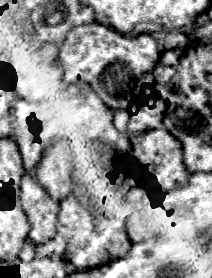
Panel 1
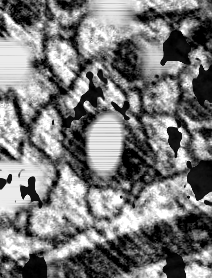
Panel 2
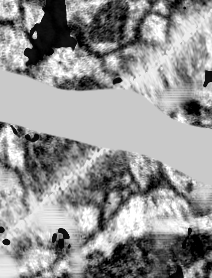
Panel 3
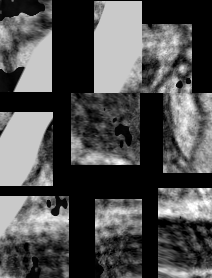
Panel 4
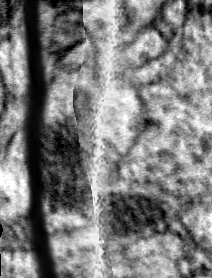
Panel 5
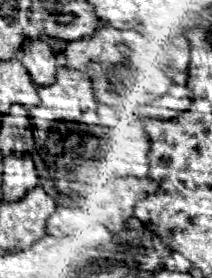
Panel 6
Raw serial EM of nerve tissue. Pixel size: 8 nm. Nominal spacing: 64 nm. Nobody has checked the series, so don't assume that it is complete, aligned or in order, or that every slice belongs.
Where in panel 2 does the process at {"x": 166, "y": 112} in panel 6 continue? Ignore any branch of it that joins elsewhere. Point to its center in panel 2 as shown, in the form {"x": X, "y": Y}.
{"x": 163, "y": 97}

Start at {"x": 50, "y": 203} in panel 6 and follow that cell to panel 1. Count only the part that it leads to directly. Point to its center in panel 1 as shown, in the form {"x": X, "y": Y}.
{"x": 104, "y": 240}

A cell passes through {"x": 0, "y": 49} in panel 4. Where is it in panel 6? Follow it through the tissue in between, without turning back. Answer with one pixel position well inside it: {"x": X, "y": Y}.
{"x": 9, "y": 84}

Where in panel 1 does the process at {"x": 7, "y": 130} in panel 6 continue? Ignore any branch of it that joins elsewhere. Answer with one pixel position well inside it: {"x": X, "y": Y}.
{"x": 53, "y": 172}

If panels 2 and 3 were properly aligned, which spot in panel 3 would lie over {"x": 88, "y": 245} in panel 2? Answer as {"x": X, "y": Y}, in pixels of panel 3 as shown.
{"x": 62, "y": 276}

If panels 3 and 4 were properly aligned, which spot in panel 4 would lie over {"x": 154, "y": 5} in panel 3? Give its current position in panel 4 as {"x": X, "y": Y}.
{"x": 175, "y": 68}

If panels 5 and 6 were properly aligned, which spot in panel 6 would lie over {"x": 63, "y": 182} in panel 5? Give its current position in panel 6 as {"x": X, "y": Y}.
{"x": 63, "y": 184}

